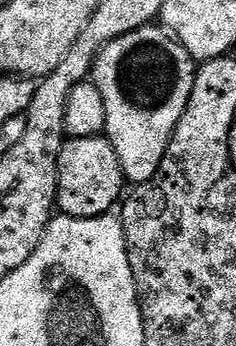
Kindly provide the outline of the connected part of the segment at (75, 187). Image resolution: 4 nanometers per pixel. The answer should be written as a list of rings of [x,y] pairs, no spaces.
[[[107,136],[74,137],[65,140],[58,159],[56,188],[58,209],[63,216],[102,217],[111,214],[121,204],[125,193],[122,163],[118,163],[118,155]]]

